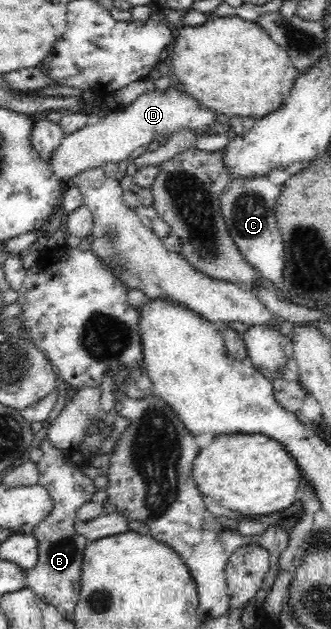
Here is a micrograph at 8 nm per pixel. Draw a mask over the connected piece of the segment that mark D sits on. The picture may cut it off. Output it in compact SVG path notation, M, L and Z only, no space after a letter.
M172 83L163 91L143 93L128 106L121 109L107 111L103 117L98 117L77 130L75 133L65 134L57 149L52 151L48 164L55 178L59 182L69 185L77 173L93 167L101 167L103 163L117 163L134 157L136 153L157 145L155 139L167 137L173 131L188 129L194 133L216 123L222 123L231 128L236 135L241 135L253 128L256 119L253 117L225 117L201 106L195 97L189 96L177 83Z

